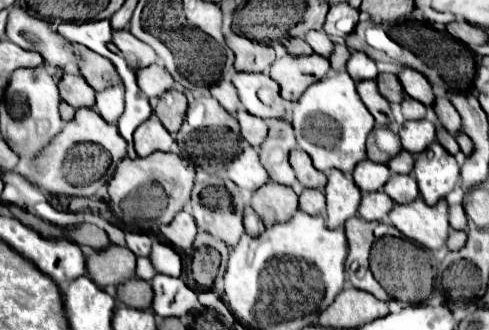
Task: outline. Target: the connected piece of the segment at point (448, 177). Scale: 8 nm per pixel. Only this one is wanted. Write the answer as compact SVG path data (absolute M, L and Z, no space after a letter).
M432 142L428 150L414 156L414 176L420 188L420 194L428 206L434 206L438 200L446 198L460 182L460 172L456 158L448 154L438 142Z

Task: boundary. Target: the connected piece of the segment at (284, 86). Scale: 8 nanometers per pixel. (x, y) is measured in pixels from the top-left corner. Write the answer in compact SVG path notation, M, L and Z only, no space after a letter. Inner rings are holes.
M318 54L310 56L282 56L278 58L272 68L270 76L280 84L280 94L286 100L298 100L304 90L322 80L326 72L330 70L328 58L322 58Z

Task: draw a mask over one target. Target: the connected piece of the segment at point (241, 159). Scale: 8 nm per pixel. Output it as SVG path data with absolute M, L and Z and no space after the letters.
M242 142L242 154L234 158L228 166L228 176L234 184L238 184L244 190L258 190L260 186L270 182L268 172L258 160L256 148L252 148L248 142Z

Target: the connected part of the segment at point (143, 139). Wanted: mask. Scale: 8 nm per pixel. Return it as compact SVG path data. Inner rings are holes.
M156 114L148 122L136 128L134 132L134 150L138 156L148 156L156 150L160 152L170 152L174 144L174 138L168 134L168 130L158 122Z

